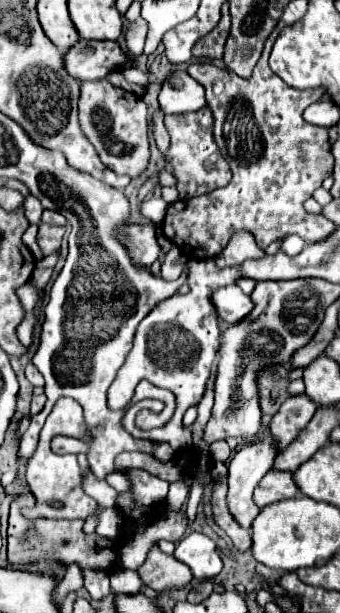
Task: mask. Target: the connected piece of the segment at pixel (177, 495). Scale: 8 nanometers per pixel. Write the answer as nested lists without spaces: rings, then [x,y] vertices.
[[[176,481],[170,485],[170,491],[168,491],[168,501],[170,501],[170,509],[172,511],[180,511],[188,499],[188,485],[186,481]]]

